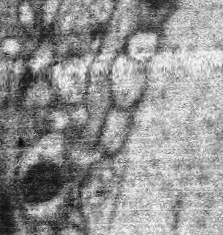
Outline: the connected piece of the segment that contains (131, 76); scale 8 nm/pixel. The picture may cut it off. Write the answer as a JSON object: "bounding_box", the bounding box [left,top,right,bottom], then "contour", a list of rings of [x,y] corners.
{"bounding_box":[108,51,146,109],"contour":[[[125,51],[117,54],[111,61],[108,80],[115,107],[133,109],[139,97],[143,96],[146,76],[135,66],[137,64],[125,54]]]}

